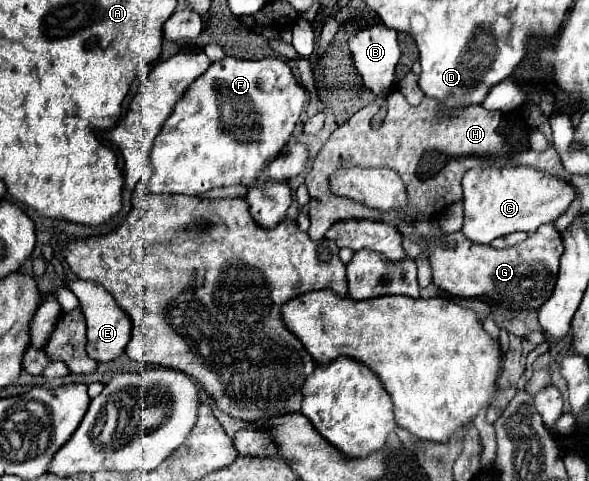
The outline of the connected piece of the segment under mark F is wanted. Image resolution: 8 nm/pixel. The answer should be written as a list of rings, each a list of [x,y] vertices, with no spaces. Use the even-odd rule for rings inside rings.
[[[267,56],[261,60],[237,60],[223,58],[213,62],[201,76],[195,80],[183,98],[175,104],[171,116],[165,120],[159,136],[155,138],[155,146],[151,152],[153,174],[149,178],[149,190],[153,194],[201,194],[217,186],[231,184],[249,184],[259,168],[267,164],[267,160],[275,158],[281,148],[291,140],[293,128],[305,110],[309,96],[299,80],[293,76],[291,68],[275,58]]]

